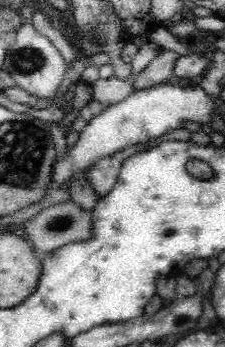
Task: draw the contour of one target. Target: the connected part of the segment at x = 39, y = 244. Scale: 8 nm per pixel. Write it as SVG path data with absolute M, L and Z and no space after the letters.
M72 200L43 209L25 222L25 237L35 251L49 253L60 247L87 240L90 237L92 210L85 210Z

